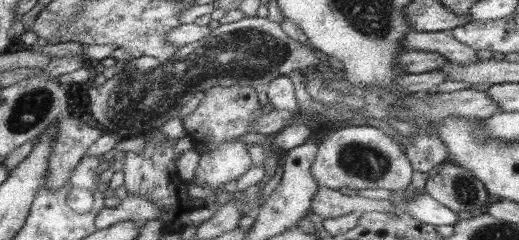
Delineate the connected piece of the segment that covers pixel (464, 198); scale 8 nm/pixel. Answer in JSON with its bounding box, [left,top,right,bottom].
[424,163,493,212]

